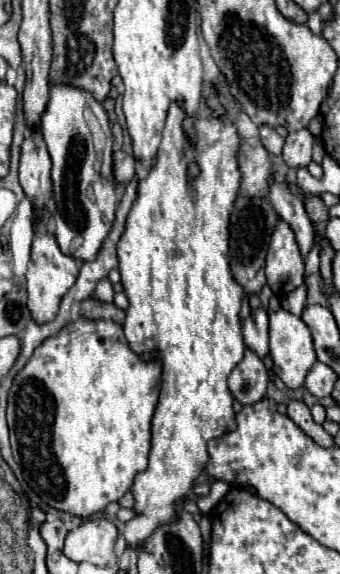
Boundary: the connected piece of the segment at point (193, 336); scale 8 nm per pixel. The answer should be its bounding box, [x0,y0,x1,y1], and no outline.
[118,103,246,549]

